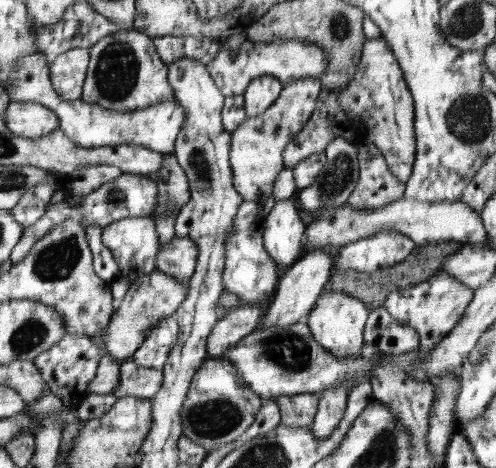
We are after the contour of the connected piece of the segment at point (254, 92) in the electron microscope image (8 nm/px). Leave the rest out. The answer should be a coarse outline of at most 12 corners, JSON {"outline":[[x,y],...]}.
{"outline":[[257,76],[243,94],[248,117],[279,98],[282,82]]}

